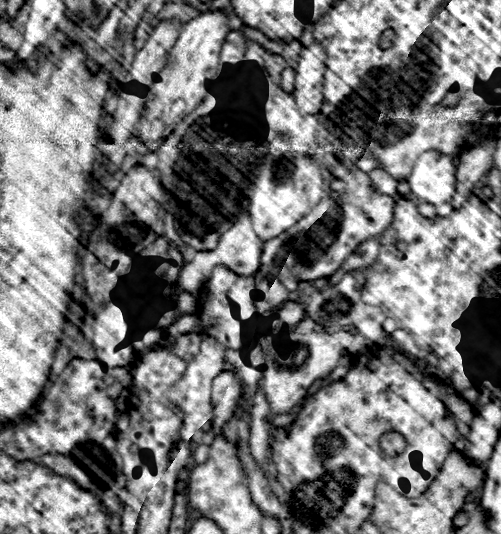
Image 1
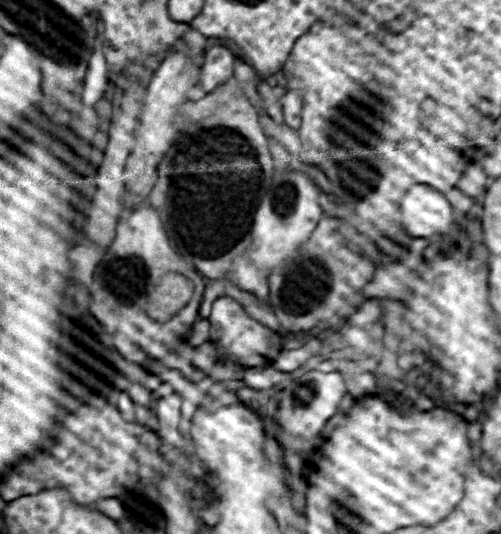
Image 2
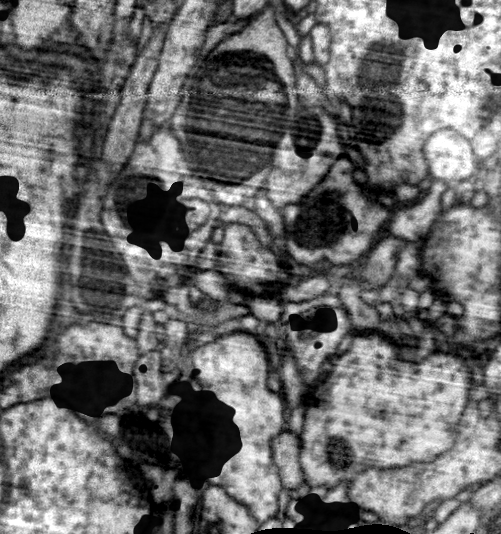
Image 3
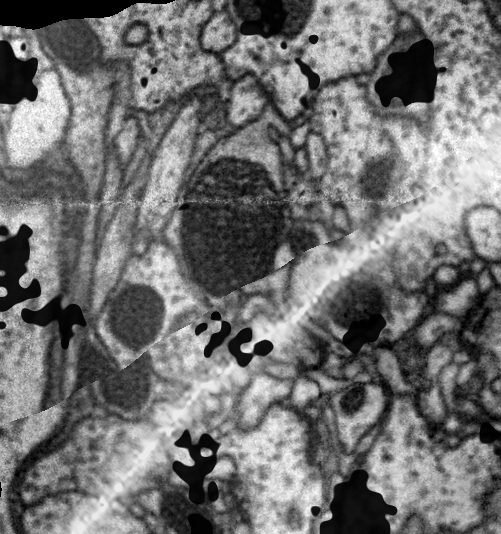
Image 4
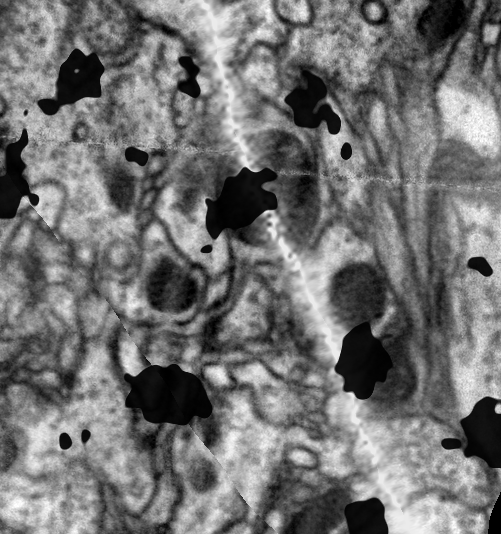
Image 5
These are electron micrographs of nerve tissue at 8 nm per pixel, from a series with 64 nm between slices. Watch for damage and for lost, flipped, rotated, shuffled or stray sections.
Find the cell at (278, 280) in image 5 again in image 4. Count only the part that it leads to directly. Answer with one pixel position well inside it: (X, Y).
(254, 304)

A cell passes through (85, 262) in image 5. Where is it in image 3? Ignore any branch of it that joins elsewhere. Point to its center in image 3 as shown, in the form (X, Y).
(404, 193)

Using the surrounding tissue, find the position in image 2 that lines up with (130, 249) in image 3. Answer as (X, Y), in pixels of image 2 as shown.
(118, 332)

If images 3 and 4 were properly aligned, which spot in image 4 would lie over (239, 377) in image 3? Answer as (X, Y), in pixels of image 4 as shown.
(278, 454)

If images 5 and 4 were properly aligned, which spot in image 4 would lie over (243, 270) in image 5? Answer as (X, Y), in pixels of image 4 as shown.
(274, 302)

